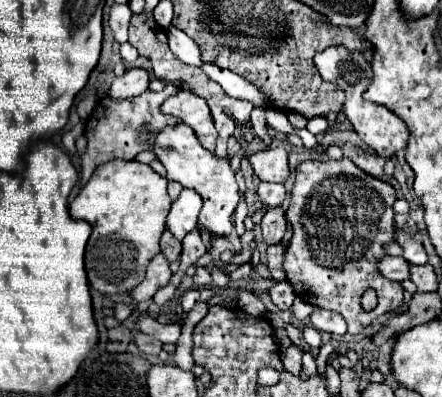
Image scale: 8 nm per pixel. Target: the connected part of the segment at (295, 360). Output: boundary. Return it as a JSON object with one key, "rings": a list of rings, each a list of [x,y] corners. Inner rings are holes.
{"rings":[[[292,344],[292,346],[288,346],[282,354],[280,354],[280,358],[282,358],[282,362],[284,362],[284,370],[288,370],[288,372],[292,372],[292,374],[300,374],[300,370],[302,370],[302,366],[300,366],[300,360],[302,360],[302,348],[300,346],[296,346],[296,344]]]}

